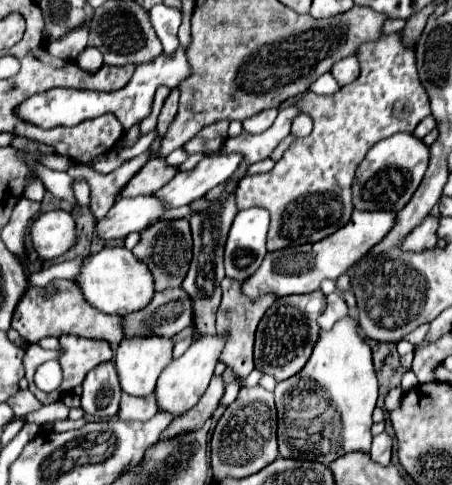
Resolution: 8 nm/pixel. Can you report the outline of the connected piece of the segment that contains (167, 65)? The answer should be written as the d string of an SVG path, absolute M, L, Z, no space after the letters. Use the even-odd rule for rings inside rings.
M178 45L178 51L174 51L174 55L162 53L162 55L158 55L158 59L138 65L130 83L124 89L112 92L80 91L80 89L62 89L62 87L50 89L46 93L32 95L32 99L26 99L18 107L18 117L22 117L24 121L28 121L40 129L52 129L56 125L78 125L84 119L94 119L104 113L114 113L120 119L120 123L124 125L124 129L130 129L134 123L140 123L150 113L154 91L158 87L165 85L170 89L176 88L178 81L183 81L189 76L190 65L186 61L184 47Z

